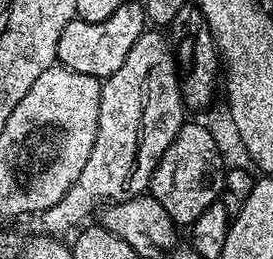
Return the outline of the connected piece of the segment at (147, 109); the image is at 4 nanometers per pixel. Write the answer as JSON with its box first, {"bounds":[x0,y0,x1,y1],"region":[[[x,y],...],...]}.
{"bounds":[32,29,187,236],"region":[[[146,29],[145,33],[139,36],[139,40],[131,44],[131,52],[127,52],[127,60],[123,60],[122,66],[102,81],[99,124],[95,144],[91,148],[91,156],[87,156],[87,164],[83,164],[83,172],[79,172],[79,180],[75,180],[75,184],[65,193],[63,200],[59,200],[59,204],[51,208],[40,211],[32,219],[38,235],[65,236],[61,234],[67,233],[68,230],[76,231],[86,221],[84,218],[92,212],[93,206],[100,207],[102,204],[131,200],[148,191],[149,182],[153,178],[163,152],[167,152],[171,140],[175,140],[179,128],[187,118],[181,96],[179,63],[171,49],[170,39],[168,42],[161,34],[164,33],[160,29]]]}

